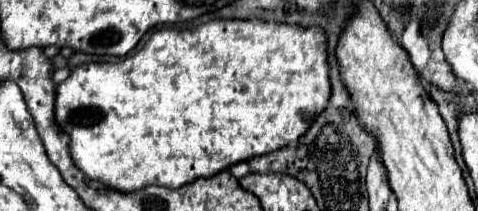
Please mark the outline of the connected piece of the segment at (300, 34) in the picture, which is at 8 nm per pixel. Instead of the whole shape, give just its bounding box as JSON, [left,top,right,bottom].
[54,20,330,192]

